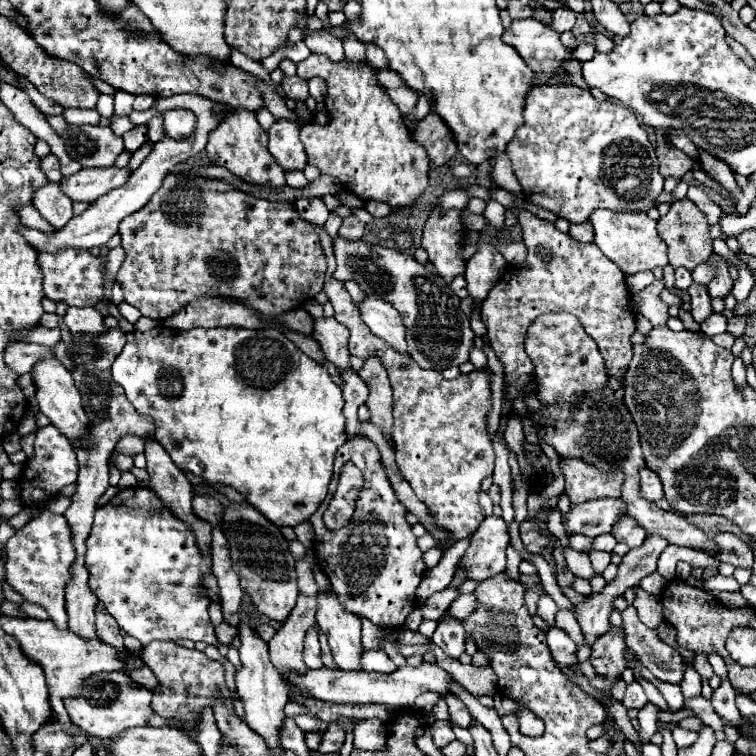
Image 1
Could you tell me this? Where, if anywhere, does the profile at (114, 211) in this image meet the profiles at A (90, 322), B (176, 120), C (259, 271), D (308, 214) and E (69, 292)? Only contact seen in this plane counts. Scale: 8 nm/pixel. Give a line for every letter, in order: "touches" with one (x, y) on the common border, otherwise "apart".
A: apart
B: touches (195, 122)
C: touches (147, 201)
D: apart
E: touches (62, 250)

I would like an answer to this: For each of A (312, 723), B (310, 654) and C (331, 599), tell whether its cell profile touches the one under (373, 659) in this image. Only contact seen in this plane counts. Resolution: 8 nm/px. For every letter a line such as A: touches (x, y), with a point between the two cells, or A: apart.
A: apart
B: apart
C: touches (359, 659)

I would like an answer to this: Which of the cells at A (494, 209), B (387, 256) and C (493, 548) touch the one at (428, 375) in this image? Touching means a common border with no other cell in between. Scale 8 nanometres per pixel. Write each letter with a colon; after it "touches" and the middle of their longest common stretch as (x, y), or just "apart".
A: apart
B: touches (422, 366)
C: touches (479, 525)

